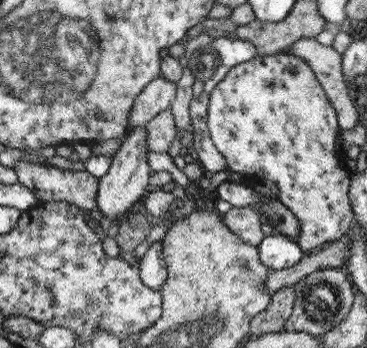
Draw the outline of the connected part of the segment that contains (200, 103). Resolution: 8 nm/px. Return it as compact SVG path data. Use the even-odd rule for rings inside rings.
M200 95L198 99L192 99L188 105L188 115L190 115L190 123L194 127L194 157L198 157L200 167L204 171L216 173L216 171L224 171L228 165L222 159L222 155L214 149L210 133L208 133L208 95Z

